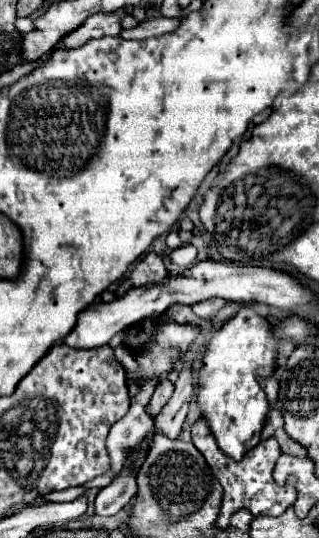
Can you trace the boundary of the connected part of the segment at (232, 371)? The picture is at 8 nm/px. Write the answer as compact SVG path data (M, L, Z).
M252 307L242 309L218 331L202 357L198 371L198 405L218 447L234 461L242 461L242 457L260 443L262 423L270 409L262 381L276 369L276 359L278 339L268 319L254 313Z

